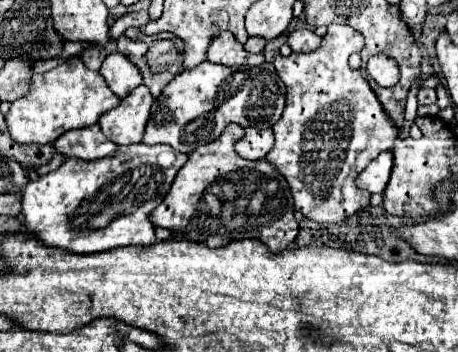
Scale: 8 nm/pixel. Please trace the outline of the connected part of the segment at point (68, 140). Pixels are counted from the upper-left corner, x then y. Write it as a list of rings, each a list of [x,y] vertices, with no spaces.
[[[98,124],[88,126],[88,128],[78,128],[62,134],[54,142],[56,150],[60,150],[68,158],[82,158],[82,160],[98,160],[112,156],[118,146],[104,136]]]

